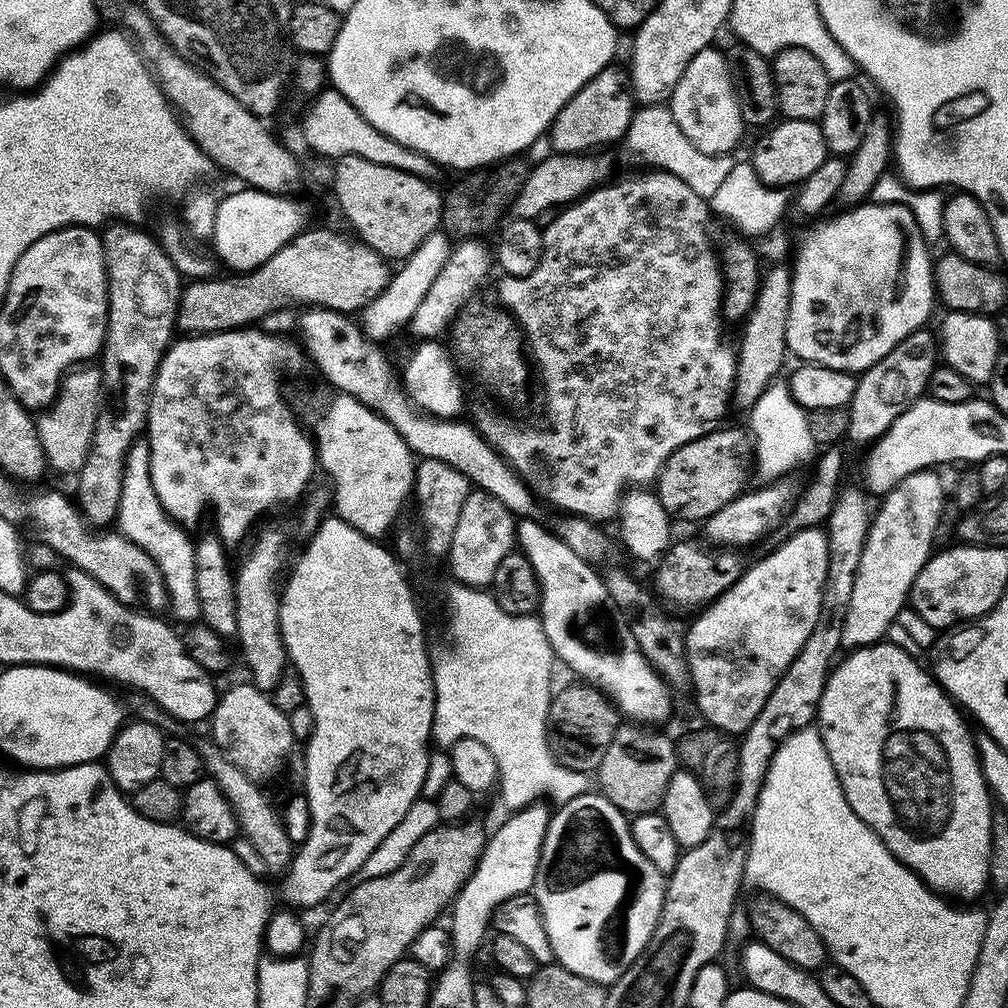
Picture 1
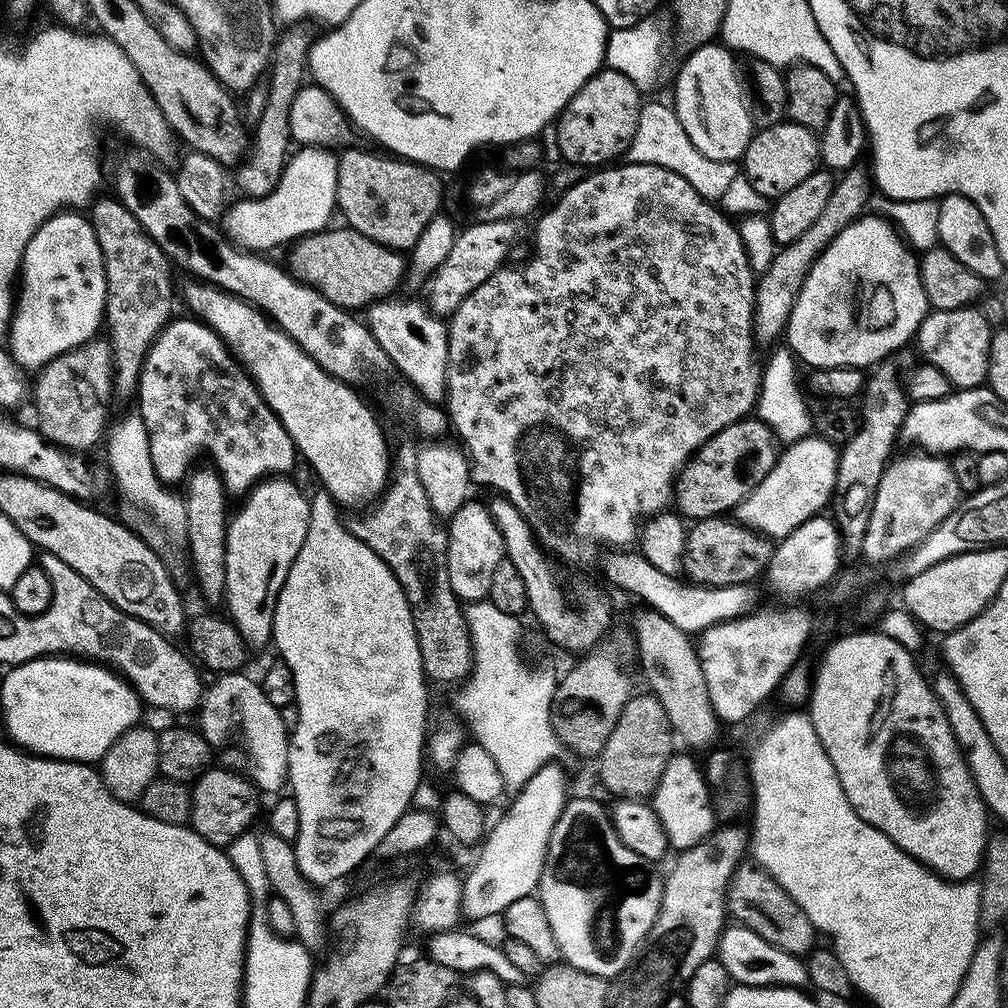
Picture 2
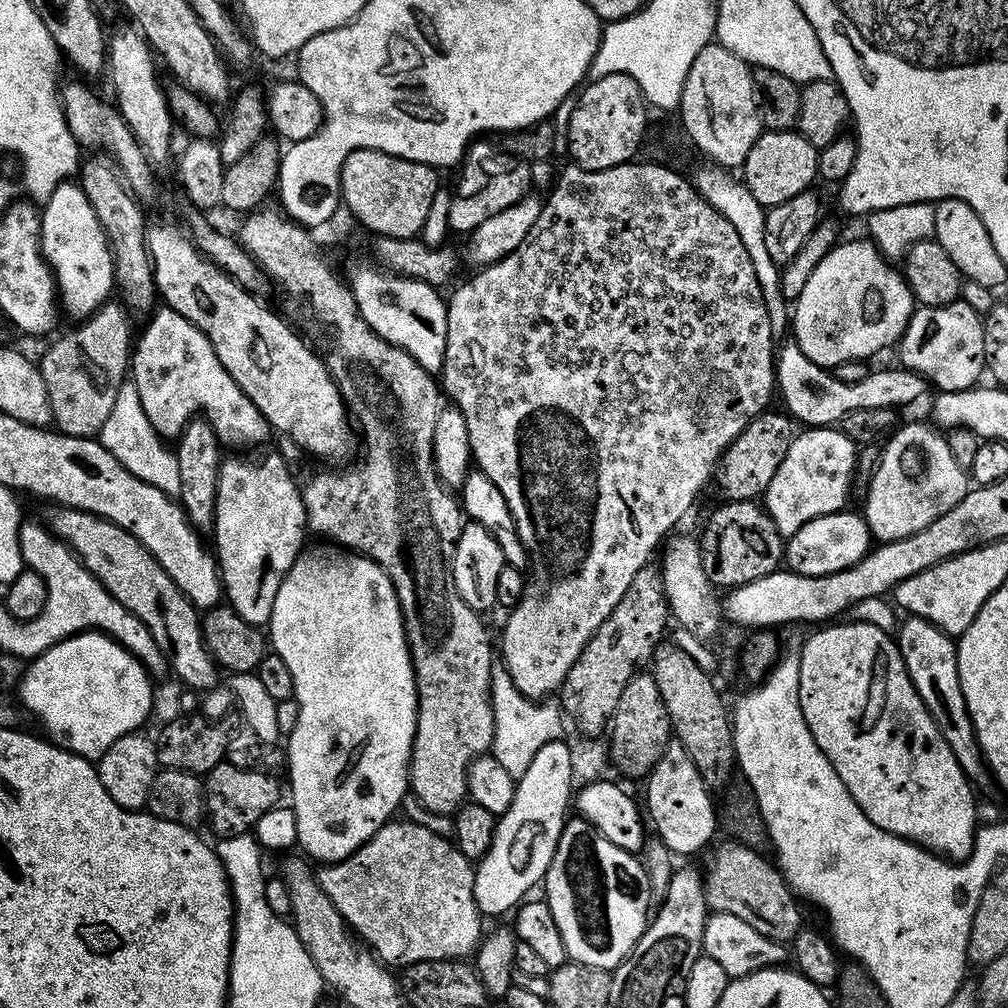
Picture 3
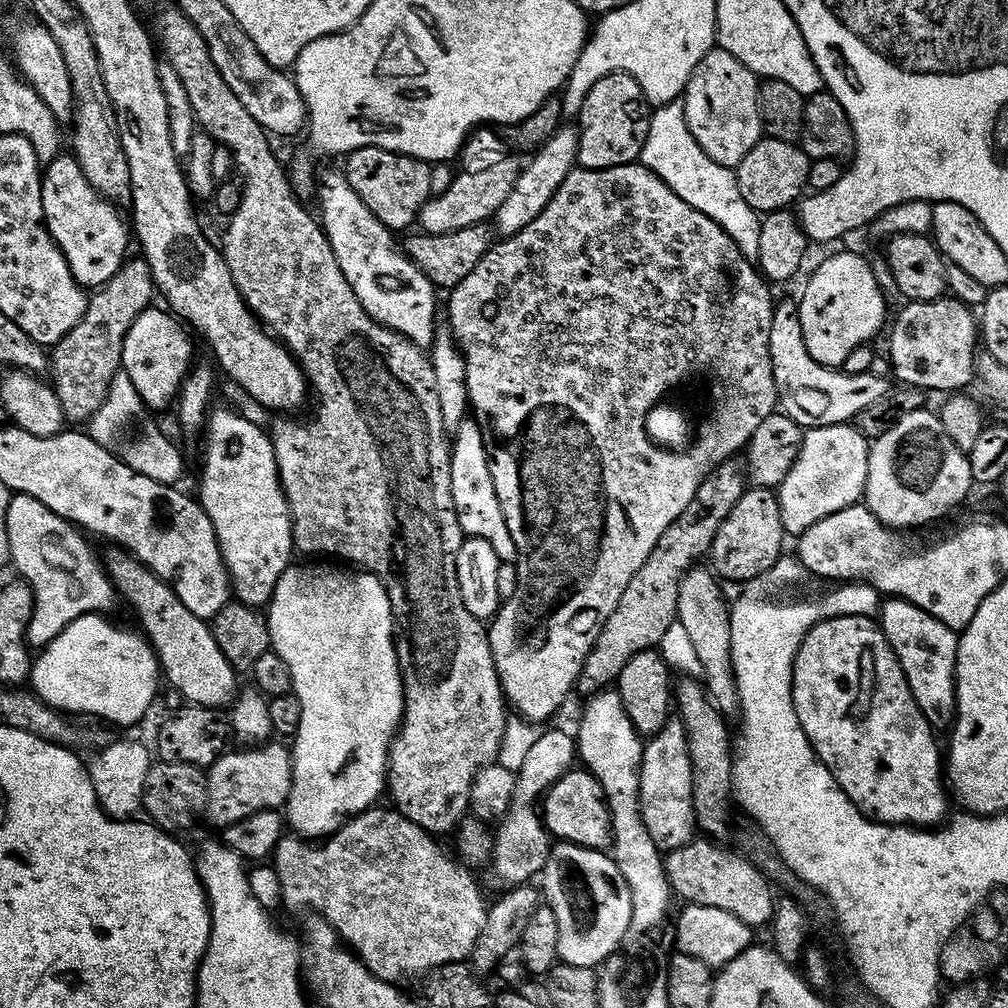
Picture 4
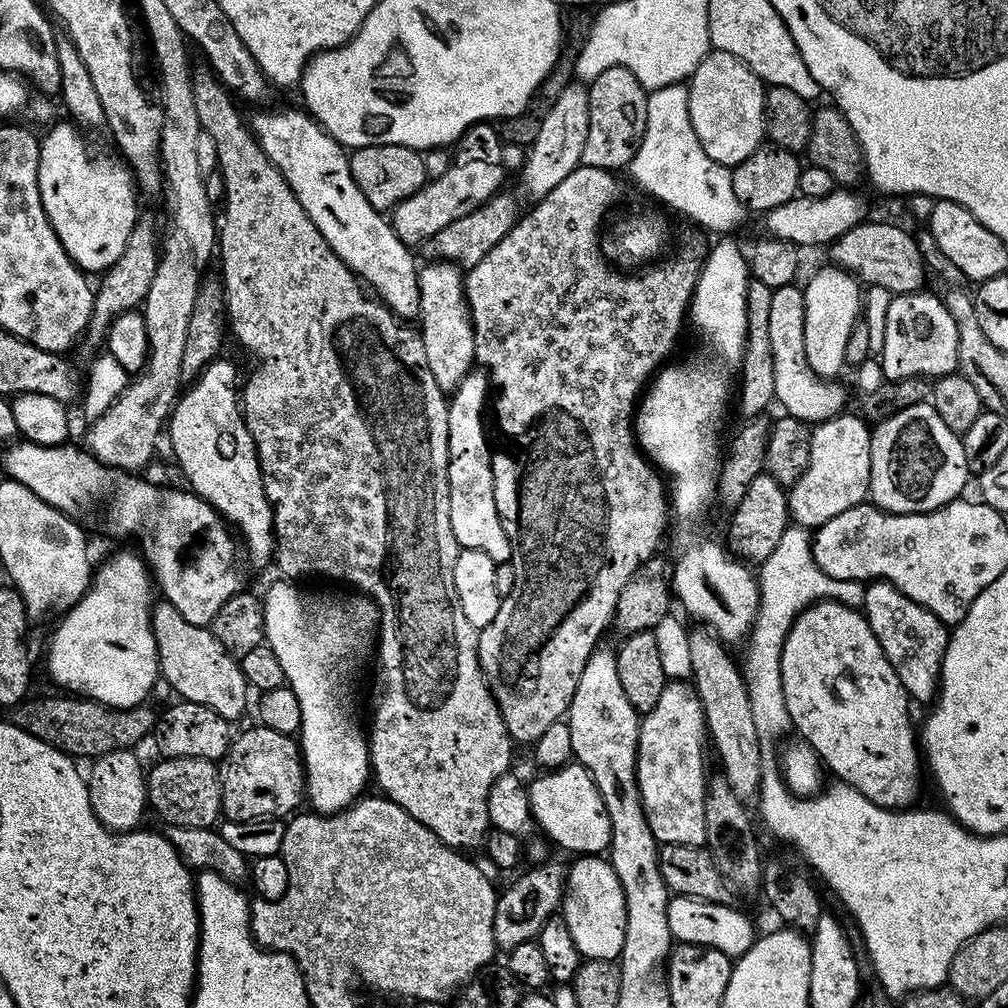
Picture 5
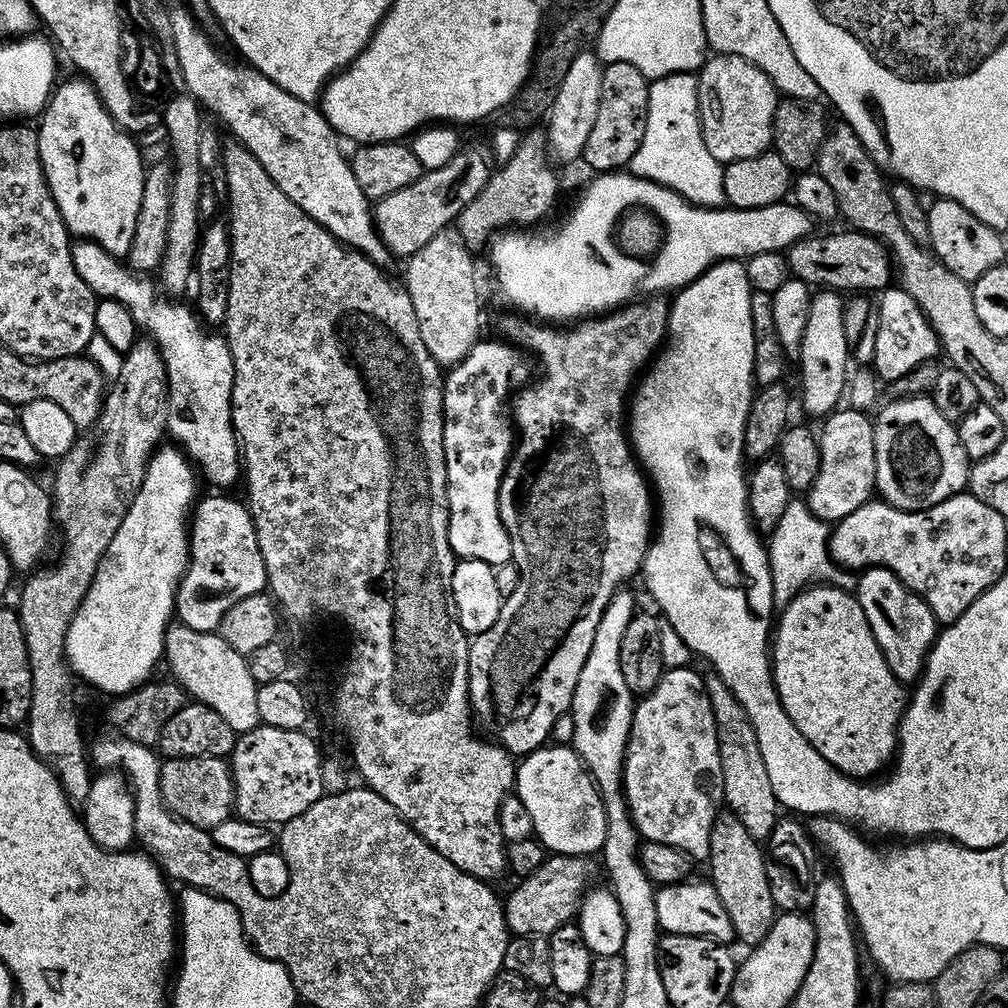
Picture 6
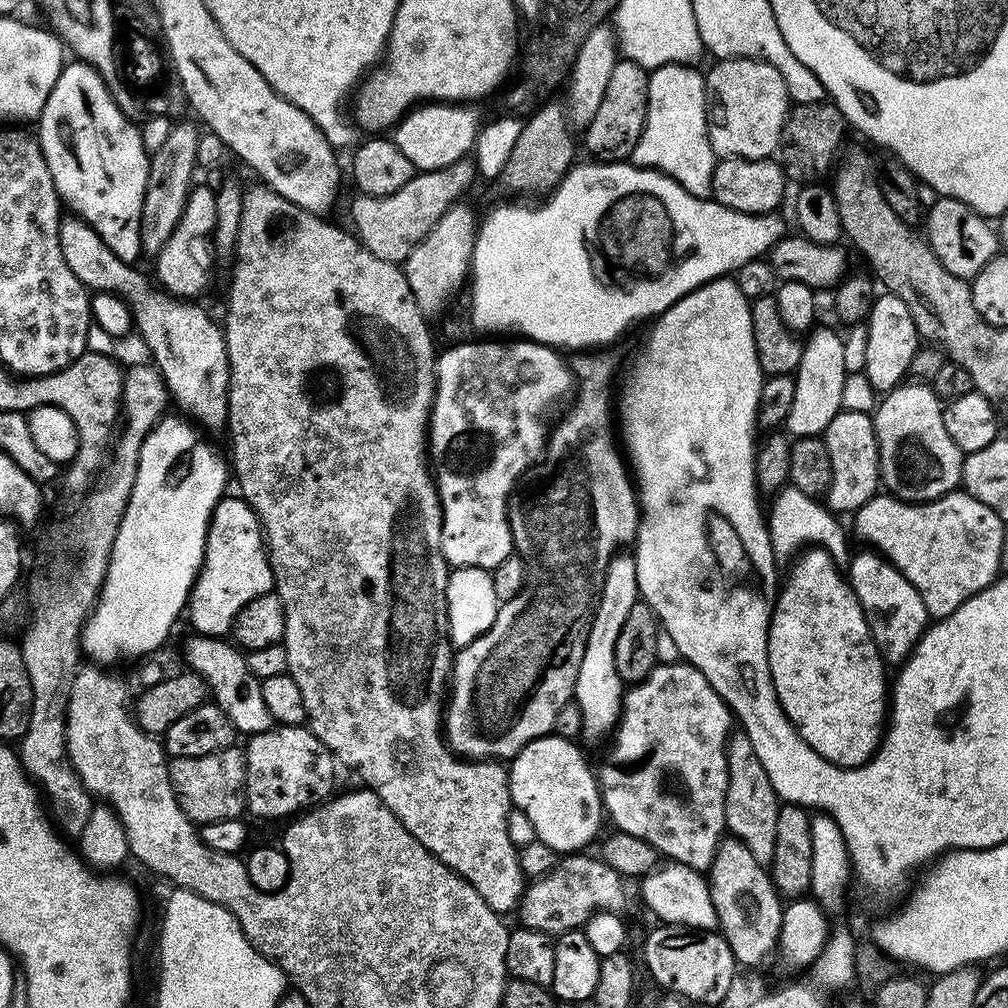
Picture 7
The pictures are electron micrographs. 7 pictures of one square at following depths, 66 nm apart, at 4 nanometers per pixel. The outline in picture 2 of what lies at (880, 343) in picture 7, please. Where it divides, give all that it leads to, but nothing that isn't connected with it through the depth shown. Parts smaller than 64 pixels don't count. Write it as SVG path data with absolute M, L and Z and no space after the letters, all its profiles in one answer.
M965 306L958 310L929 311L925 316L920 329L915 334L914 344L920 347L923 363L938 366L946 378L950 378L953 389L967 389L981 387L988 378L988 355L990 354L990 342L992 341L993 325L986 316L982 315L979 307Z

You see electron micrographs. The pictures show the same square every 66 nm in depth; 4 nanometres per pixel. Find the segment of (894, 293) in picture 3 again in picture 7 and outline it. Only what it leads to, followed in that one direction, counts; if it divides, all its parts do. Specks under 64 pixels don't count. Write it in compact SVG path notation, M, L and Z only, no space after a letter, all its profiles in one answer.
M817 327L812 337L807 337L804 353L794 373L796 389L794 402L786 421L789 437L823 437L831 419L841 412L842 386L846 375L844 368L844 344L836 332L828 328Z

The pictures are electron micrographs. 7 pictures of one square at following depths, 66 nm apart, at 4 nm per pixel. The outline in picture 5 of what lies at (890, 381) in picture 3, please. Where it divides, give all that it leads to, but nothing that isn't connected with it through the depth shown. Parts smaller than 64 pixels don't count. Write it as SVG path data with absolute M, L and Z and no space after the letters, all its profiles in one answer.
M793 282L786 286L772 289L770 310L766 318L766 330L770 338L770 354L774 370L774 400L784 407L783 411L802 420L809 426L834 419L845 411L844 403L848 400L848 392L835 379L819 376L810 366L806 358L804 345L804 323L806 322L806 302L804 289Z

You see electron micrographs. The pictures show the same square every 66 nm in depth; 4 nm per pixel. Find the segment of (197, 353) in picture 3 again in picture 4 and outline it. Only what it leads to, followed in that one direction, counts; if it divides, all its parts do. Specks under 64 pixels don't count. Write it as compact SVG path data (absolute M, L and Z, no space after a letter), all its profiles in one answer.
M152 311L138 314L130 326L122 346L120 367L130 382L134 382L134 390L138 390L141 405L164 408L171 400L173 403L177 399L180 386L193 367L192 340L188 337L189 329L177 323L167 311Z

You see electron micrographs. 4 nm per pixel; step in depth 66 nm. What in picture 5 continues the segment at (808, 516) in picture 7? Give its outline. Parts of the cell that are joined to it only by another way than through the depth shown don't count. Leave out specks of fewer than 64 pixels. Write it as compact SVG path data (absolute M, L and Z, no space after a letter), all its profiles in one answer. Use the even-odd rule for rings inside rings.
M797 526L785 530L782 538L778 538L778 546L774 546L774 554L759 565L758 583L760 609L747 641L748 653L744 656L744 662L742 660L742 671L744 682L748 685L750 710L754 710L754 730L758 730L761 741L768 742L786 735L792 728L780 673L781 645L792 629L792 623L805 608L811 608L821 600L836 600L848 608L859 609L864 603L865 585L859 580L842 581L822 572L814 562L809 529ZM768 640L772 643L769 648Z

